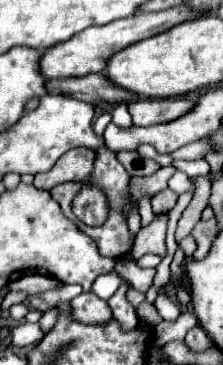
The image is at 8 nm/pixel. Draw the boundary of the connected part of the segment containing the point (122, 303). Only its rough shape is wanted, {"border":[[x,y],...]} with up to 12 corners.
{"border":[[121,286],[108,300],[112,316],[124,332],[138,326],[138,316]]}

